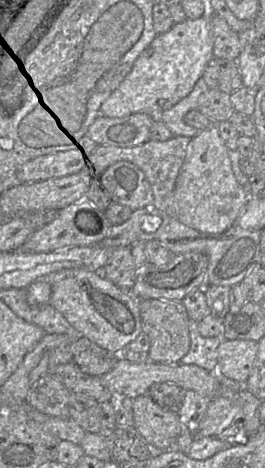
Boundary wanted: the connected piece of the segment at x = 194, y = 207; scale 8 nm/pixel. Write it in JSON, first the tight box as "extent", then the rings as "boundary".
{"extent":[174,124,249,234],"boundary":[[[212,124],[190,140],[174,189],[177,219],[188,227],[206,234],[221,234],[235,225],[249,199],[232,171],[229,149],[220,137],[217,124]]]}

